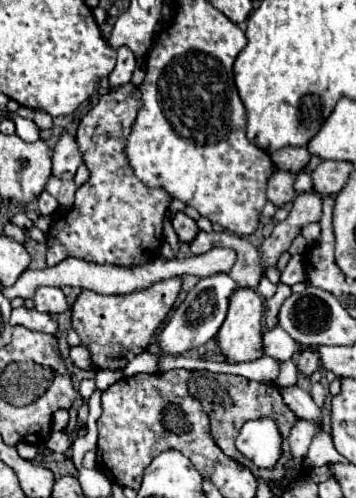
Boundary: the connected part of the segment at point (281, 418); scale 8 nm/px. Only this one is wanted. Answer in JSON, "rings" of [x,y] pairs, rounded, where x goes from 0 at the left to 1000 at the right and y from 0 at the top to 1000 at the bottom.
{"rings":[[[542,743],[525,775],[531,775],[531,791],[565,807],[565,815],[587,835],[604,892],[649,920],[654,920],[654,904],[643,900],[654,900],[666,867],[688,847],[716,839],[761,839],[778,847],[789,871],[806,871],[812,855],[823,855],[840,843],[795,807],[772,771],[733,771],[654,751],[598,751],[587,743]]]}

